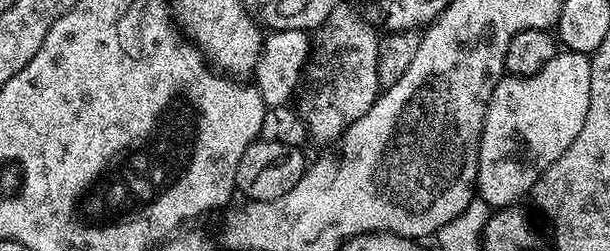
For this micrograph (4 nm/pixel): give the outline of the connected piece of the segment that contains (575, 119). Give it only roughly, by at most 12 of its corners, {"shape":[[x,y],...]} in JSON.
{"shape":[[559,51],[502,77],[477,156],[480,200],[512,206],[571,147],[591,63]]}

